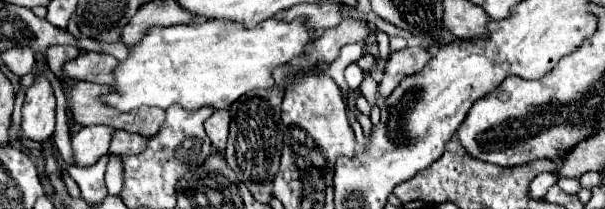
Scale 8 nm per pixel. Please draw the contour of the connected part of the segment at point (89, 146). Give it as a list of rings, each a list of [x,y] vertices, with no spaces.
[[[83,126],[71,136],[73,154],[79,166],[93,166],[103,154],[107,154],[111,144],[111,126]]]

